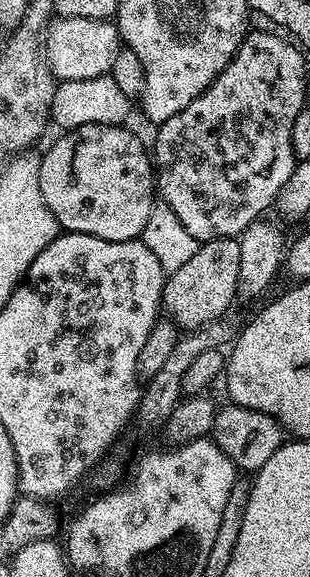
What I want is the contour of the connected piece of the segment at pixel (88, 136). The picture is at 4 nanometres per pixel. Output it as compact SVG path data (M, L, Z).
M89 124L67 131L62 137L51 146L42 156L40 166L40 190L44 194L44 202L52 210L52 214L57 218L59 225L67 232L83 232L92 234L96 238L105 240L136 240L141 237L144 226L148 226L148 218L152 214L156 203L156 173L152 163L151 153L142 145L142 140L134 132L129 132L129 127L117 124Z

